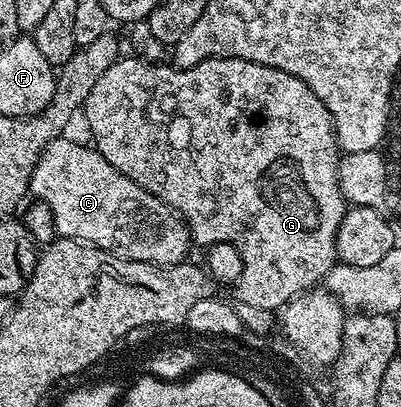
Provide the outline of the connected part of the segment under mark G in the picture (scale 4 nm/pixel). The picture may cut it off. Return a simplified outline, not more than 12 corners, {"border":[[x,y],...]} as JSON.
{"border":[[122,55],[84,106],[116,171],[249,306],[325,282],[334,120],[239,57]]}

